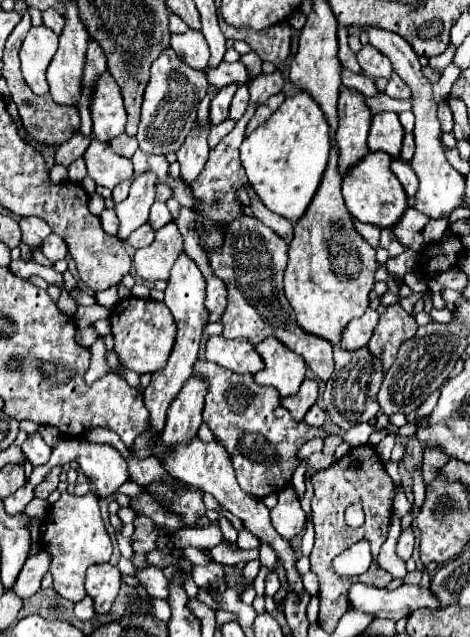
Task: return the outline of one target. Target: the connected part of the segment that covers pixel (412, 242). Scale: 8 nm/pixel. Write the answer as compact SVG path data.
M408 207L404 211L404 215L400 217L400 221L396 225L392 225L392 233L400 239L400 243L404 243L406 247L420 251L424 241L422 241L422 229L424 225L430 221L430 217L426 217L424 213L418 213L418 209Z

